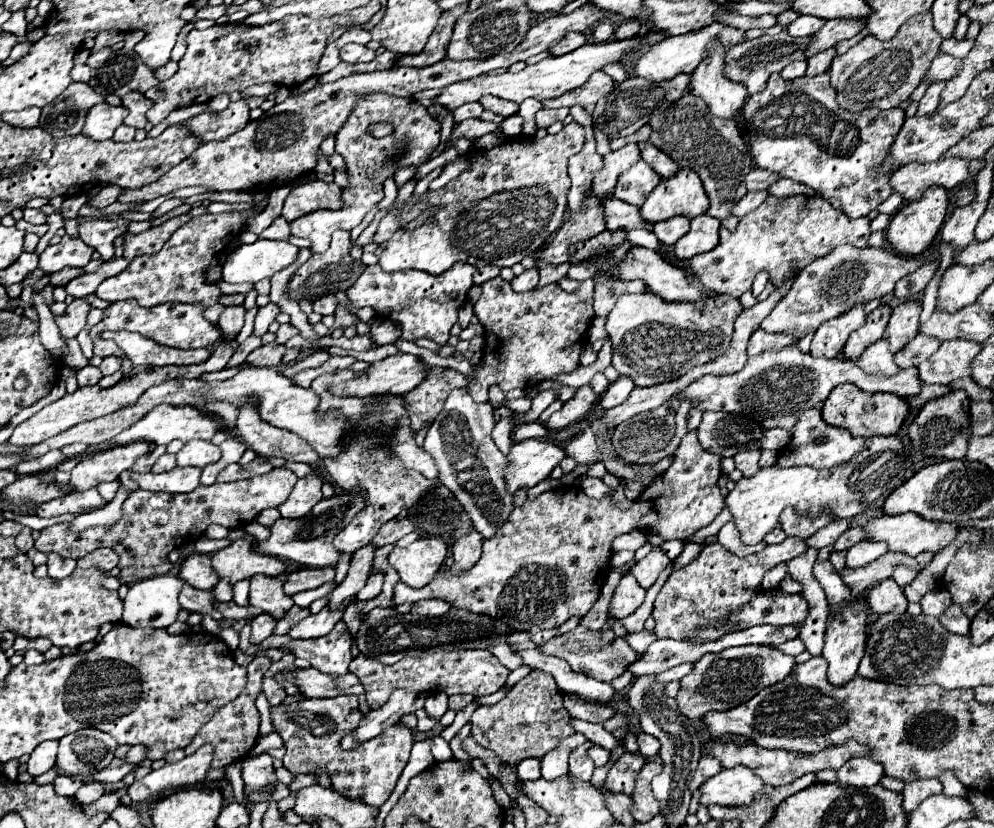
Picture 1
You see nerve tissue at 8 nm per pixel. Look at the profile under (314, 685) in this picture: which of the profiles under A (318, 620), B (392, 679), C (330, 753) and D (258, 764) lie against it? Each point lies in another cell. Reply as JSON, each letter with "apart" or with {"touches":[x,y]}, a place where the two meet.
{"A":"apart","B":{"touches":[359,680]},"C":{"touches":[333,697]},"D":"apart"}

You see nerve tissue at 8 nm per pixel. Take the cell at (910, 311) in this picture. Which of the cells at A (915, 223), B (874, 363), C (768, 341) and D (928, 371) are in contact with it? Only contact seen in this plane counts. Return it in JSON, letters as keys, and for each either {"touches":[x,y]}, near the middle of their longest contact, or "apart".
{"A":"apart","B":{"touches":[888,346]},"C":"apart","D":"apart"}

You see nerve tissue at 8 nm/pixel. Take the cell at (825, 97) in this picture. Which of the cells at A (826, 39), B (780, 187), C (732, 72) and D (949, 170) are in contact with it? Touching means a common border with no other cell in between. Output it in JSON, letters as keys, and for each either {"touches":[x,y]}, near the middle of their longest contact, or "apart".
{"A":"apart","B":{"touches":[800,183]},"C":{"touches":[766,84]},"D":{"touches":[889,183]}}

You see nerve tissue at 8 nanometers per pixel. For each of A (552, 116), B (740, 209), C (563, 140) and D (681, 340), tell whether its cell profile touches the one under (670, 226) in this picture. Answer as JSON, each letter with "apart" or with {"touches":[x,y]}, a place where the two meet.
{"A":"apart","B":"apart","C":"apart","D":"apart"}

